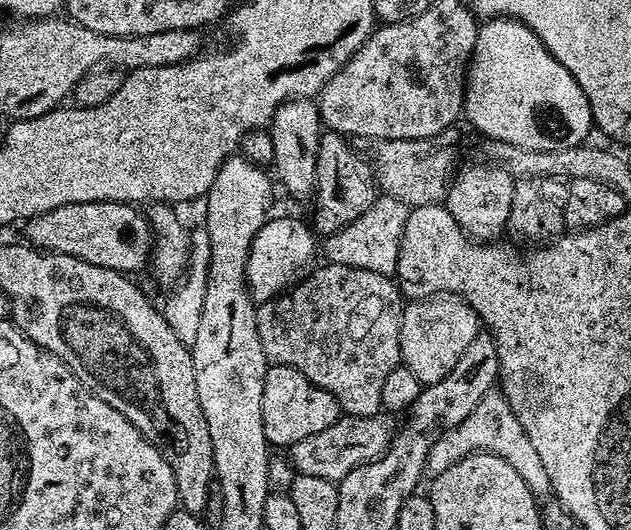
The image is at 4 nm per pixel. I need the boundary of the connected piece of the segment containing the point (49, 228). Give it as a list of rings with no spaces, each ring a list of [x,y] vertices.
[[[78,204],[67,206],[51,213],[50,216],[38,216],[26,225],[27,232],[31,235],[30,243],[57,255],[69,255],[71,258],[84,260],[93,266],[103,267],[105,270],[134,274],[143,267],[148,267],[153,256],[153,233],[151,221],[143,216],[138,207],[129,204]]]

